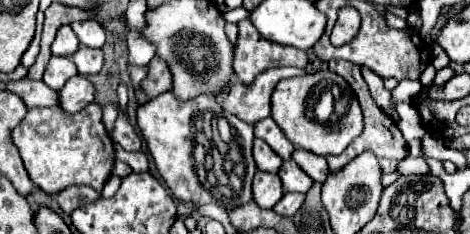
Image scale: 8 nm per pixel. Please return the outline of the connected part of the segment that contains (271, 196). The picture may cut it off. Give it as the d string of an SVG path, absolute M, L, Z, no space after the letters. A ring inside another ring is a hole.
M255 172L253 178L253 202L261 208L273 208L283 196L283 186L277 174Z

